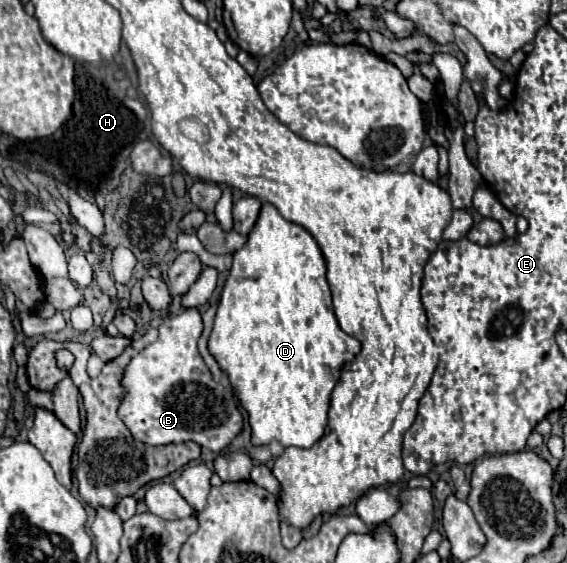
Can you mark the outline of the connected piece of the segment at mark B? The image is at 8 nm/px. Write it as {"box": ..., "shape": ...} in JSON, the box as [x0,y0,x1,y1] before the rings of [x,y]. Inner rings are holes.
{"box":[118,309,242,453],"shape":[[[184,309],[176,317],[168,317],[160,325],[158,339],[142,349],[126,367],[122,385],[126,387],[126,397],[118,409],[120,419],[136,437],[136,441],[142,441],[146,445],[168,445],[168,443],[186,443],[194,441],[214,453],[224,451],[232,439],[242,431],[242,413],[238,411],[238,405],[234,401],[232,389],[224,387],[214,381],[210,369],[206,367],[204,359],[198,353],[198,339],[202,333],[202,317],[198,309]]]}

